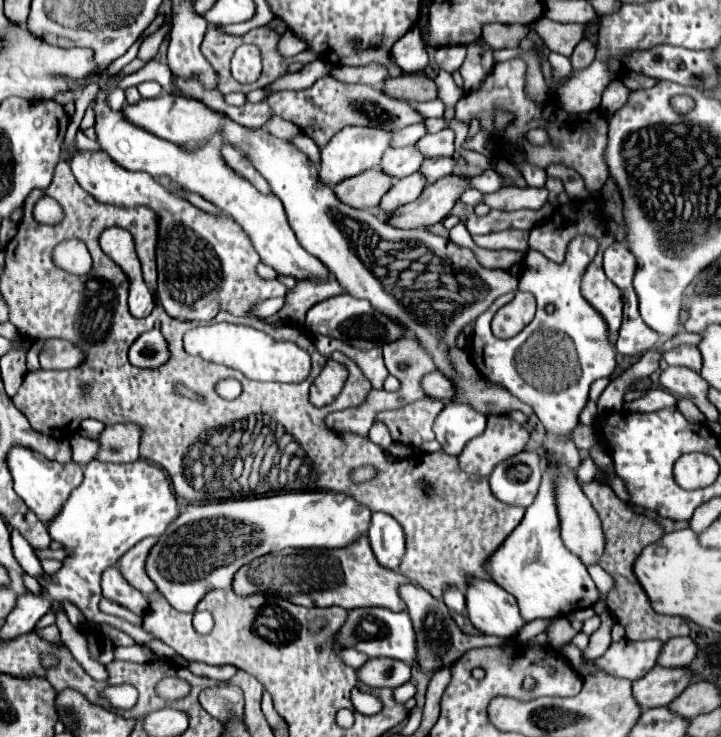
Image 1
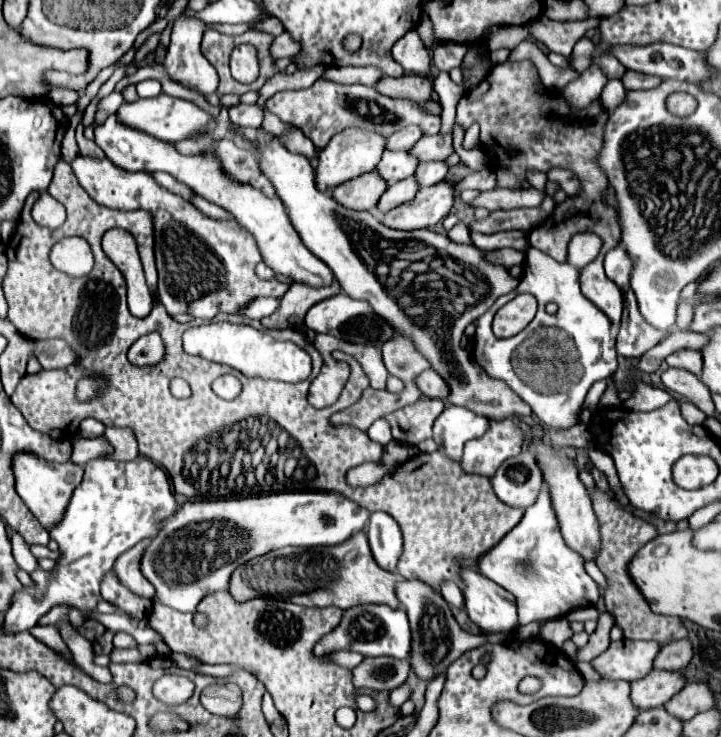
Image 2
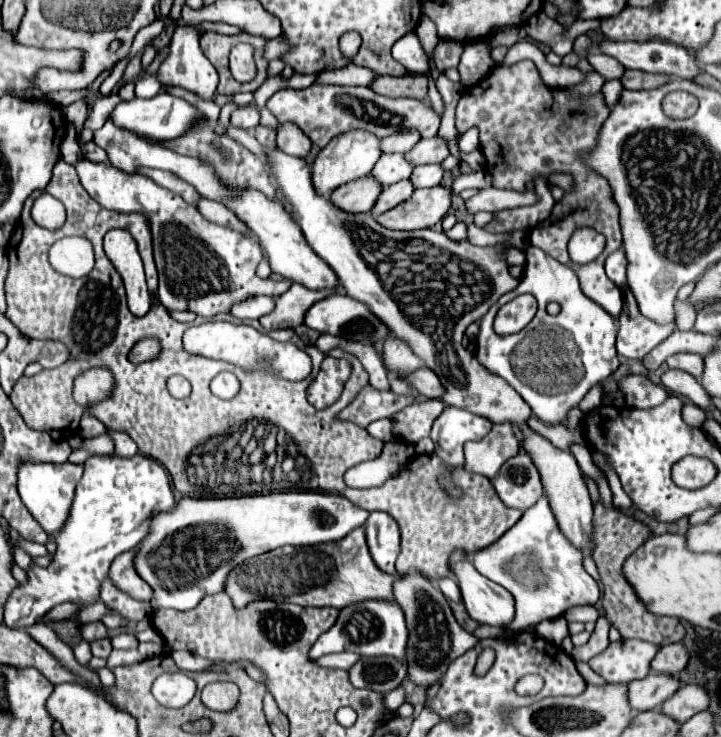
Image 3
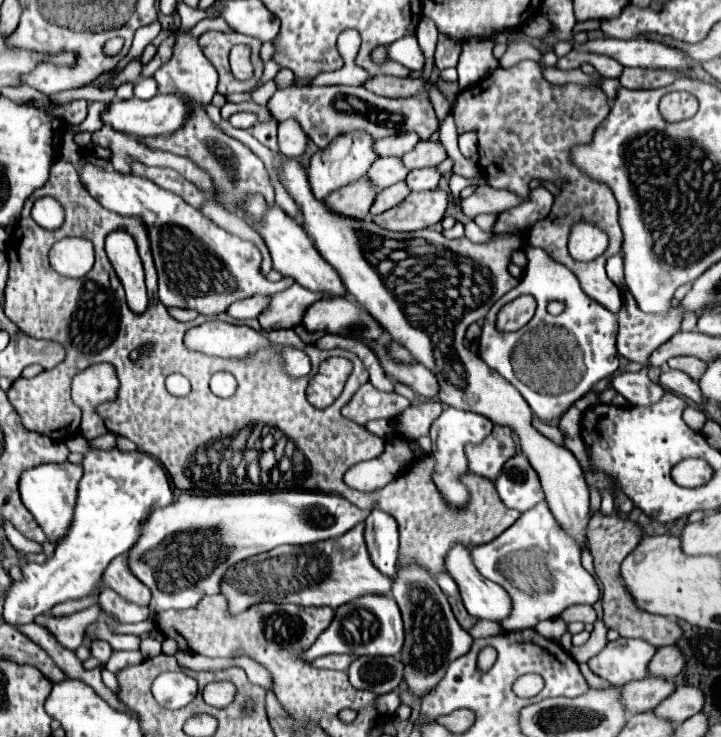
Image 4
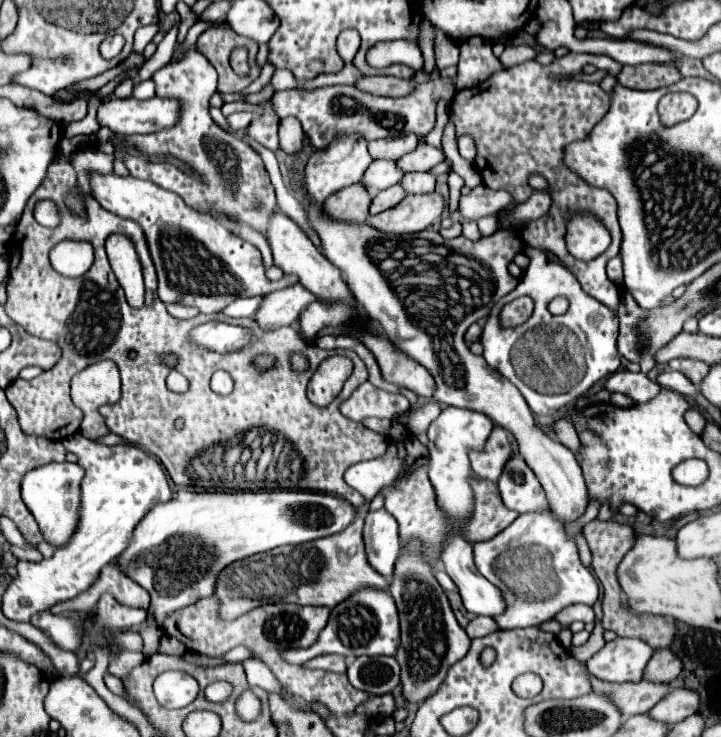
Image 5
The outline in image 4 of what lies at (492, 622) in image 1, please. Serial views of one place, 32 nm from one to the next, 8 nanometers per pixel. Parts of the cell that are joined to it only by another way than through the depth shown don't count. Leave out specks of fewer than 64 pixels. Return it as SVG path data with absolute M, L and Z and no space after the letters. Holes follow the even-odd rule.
M456 542L446 552L446 572L454 578L454 582L460 588L462 602L468 610L468 614L476 618L488 618L492 622L498 622L508 616L510 612L510 598L494 582L488 582L474 566L470 548Z

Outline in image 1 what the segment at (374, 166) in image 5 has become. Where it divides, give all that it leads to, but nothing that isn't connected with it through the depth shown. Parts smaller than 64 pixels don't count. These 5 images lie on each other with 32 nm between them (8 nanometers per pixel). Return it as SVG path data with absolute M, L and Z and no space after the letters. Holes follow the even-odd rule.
M388 148L380 162L380 170L392 180L400 180L404 176L414 174L422 164L420 152L416 148Z

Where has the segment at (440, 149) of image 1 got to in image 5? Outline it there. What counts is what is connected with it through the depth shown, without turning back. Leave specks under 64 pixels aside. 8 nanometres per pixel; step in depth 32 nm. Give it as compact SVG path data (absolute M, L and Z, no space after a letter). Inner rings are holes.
M420 142L418 148L414 152L410 152L408 156L402 156L396 166L402 170L402 172L426 172L430 170L432 166L440 164L444 160L444 154L442 150L426 144L426 142Z

